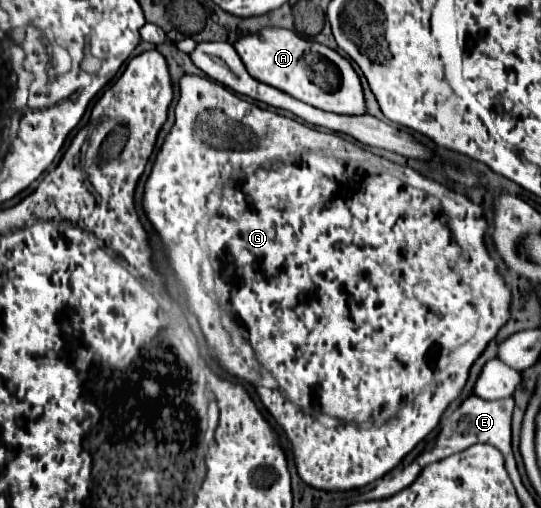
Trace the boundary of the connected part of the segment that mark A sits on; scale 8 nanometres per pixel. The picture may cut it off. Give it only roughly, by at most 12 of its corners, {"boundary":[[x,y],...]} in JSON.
{"boundary":[[278,27],[234,43],[248,73],[304,103],[366,113],[338,51]]}

